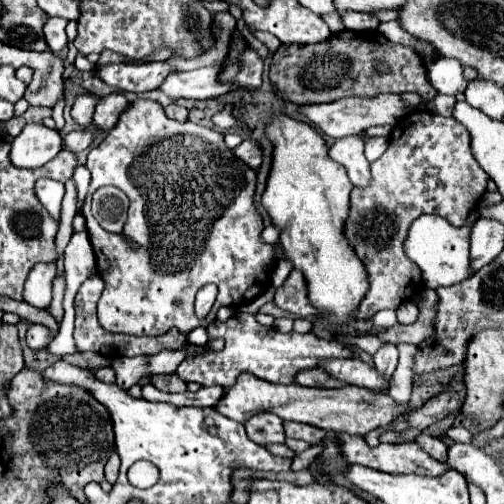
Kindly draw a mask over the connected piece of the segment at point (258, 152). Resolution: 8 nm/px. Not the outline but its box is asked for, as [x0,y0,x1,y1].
[234,139,262,169]

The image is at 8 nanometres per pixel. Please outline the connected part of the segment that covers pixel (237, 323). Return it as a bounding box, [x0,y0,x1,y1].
[176,313,354,385]

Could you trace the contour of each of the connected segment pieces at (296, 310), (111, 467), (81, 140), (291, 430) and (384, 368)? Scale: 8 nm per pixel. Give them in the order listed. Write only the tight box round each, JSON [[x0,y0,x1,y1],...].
[[274,271,318,317],[106,453,120,483],[64,129,94,153],[284,421,326,443],[374,343,398,375]]

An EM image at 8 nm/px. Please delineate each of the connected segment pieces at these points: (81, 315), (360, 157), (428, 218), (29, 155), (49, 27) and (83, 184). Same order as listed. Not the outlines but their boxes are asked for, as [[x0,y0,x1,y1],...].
[[74,275,188,357],[328,135,370,187],[404,215,472,289],[10,125,62,169],[44,17,68,53],[74,167,90,205]]

